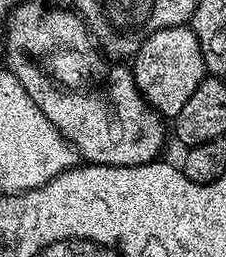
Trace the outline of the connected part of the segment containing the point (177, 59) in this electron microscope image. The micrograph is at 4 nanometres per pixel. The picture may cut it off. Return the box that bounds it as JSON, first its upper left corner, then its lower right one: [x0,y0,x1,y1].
[134,25,206,117]

